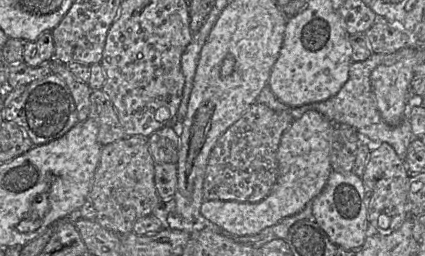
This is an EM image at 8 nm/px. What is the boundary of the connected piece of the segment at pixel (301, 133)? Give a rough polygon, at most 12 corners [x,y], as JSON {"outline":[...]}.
{"outline":[[307,111],[281,138],[257,203],[204,200],[202,217],[254,236],[301,212],[332,171],[335,124]]}

